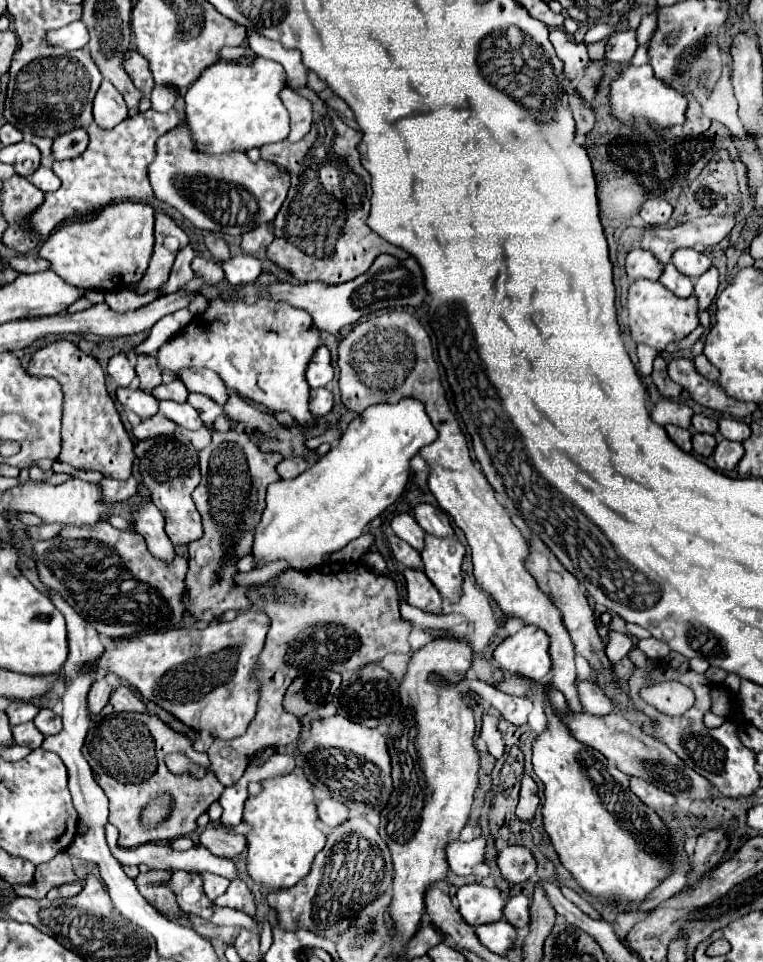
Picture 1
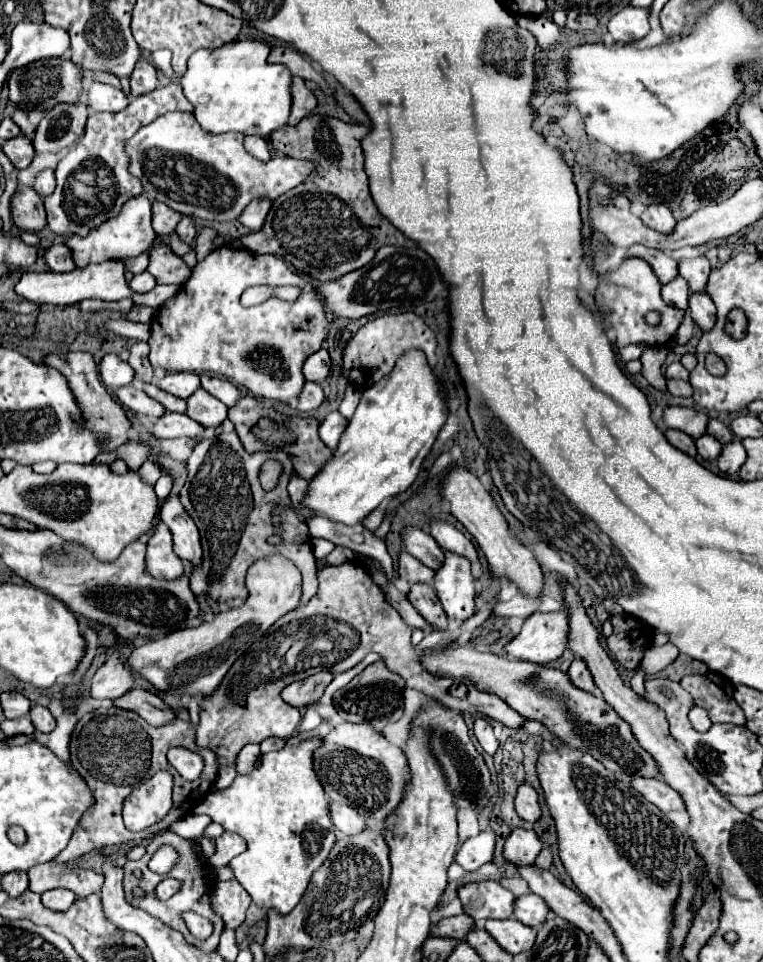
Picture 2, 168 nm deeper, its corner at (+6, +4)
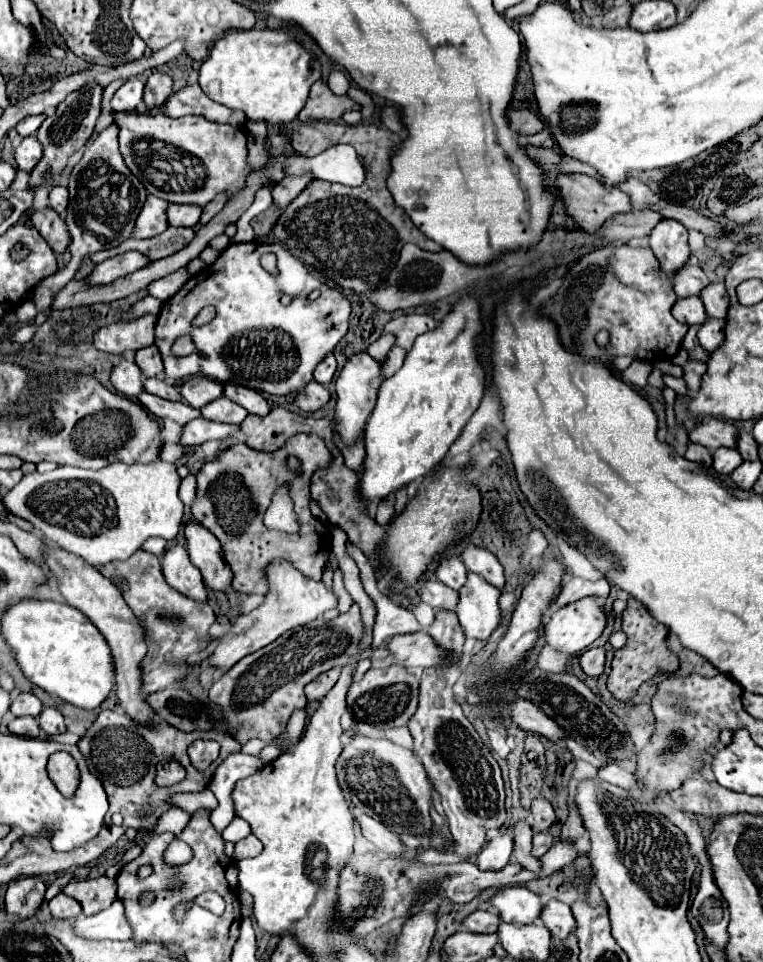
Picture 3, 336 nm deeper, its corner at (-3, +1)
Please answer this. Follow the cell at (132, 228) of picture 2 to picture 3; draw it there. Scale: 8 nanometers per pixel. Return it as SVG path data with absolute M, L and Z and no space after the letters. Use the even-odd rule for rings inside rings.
M148 196L138 220L136 220L136 228L134 228L134 236L136 238L154 238L158 234L162 234L168 228L168 218L166 218L166 208L168 202L156 196Z

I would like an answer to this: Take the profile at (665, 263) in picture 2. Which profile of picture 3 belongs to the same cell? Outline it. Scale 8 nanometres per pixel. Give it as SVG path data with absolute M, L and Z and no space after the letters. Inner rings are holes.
M686 266L678 278L674 278L674 292L678 298L700 296L700 292L710 284L708 276L700 266Z

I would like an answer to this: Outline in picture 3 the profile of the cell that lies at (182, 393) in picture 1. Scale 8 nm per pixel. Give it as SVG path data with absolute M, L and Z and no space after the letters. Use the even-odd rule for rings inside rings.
M194 376L194 378L188 378L184 384L182 384L182 396L186 398L186 402L194 408L202 408L206 404L210 404L212 400L220 398L224 394L224 384L220 382L214 382L214 380L208 380L206 376Z

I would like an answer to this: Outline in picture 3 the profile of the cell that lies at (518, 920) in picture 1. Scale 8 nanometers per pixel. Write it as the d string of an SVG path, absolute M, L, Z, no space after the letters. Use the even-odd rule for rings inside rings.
M550 900L544 910L542 910L542 918L544 926L552 932L552 936L556 938L566 938L568 934L572 934L576 930L576 920L572 916L572 910L568 904L560 902L560 900Z

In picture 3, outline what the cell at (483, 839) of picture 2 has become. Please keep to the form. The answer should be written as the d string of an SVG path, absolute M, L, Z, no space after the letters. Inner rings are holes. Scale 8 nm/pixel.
M506 832L500 838L490 840L478 854L476 864L480 870L502 870L510 862L512 836Z

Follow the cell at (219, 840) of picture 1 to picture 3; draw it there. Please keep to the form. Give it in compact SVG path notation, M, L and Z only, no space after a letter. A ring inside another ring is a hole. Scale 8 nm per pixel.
M248 836L240 842L236 842L236 848L234 848L234 856L236 860L242 860L242 858L252 858L252 856L258 856L262 852L262 842L256 838L256 836Z

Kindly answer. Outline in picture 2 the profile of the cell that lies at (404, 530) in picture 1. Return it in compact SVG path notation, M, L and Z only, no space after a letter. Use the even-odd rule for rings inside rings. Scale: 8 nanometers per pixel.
M403 525L401 539L403 539L403 545L405 545L407 553L411 553L423 565L427 565L431 569L437 569L441 565L443 551L435 543L435 539L429 533L425 533L423 529L419 529L415 525Z

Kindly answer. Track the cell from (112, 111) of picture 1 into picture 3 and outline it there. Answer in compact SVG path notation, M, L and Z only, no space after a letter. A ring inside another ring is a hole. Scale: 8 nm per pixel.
M140 78L126 80L112 96L112 110L136 110L142 102L144 82Z

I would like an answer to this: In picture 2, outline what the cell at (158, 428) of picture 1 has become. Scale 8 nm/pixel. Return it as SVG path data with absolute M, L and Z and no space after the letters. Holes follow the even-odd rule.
M165 411L165 415L153 425L151 433L157 439L175 439L175 437L198 439L199 433L201 433L201 425L195 423L193 419L189 419L183 413L169 413L169 411Z

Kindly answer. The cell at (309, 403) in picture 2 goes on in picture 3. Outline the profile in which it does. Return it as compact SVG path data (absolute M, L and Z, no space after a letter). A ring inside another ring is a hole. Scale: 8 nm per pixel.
M308 382L306 388L302 392L296 394L296 404L302 412L314 412L318 408L322 408L326 402L330 400L330 394L328 394L328 388L318 384L318 382Z

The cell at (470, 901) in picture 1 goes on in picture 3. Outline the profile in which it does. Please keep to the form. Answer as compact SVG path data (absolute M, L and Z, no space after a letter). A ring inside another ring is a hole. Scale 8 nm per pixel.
M524 886L502 888L490 902L498 910L502 922L512 922L518 926L538 922L542 912L540 896Z

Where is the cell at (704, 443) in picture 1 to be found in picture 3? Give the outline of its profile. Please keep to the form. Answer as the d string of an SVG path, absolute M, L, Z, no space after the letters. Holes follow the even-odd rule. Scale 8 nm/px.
M722 448L722 450L714 452L714 466L712 468L718 474L732 474L742 462L744 460L742 460L742 456L740 456L738 450L726 450L726 448Z

